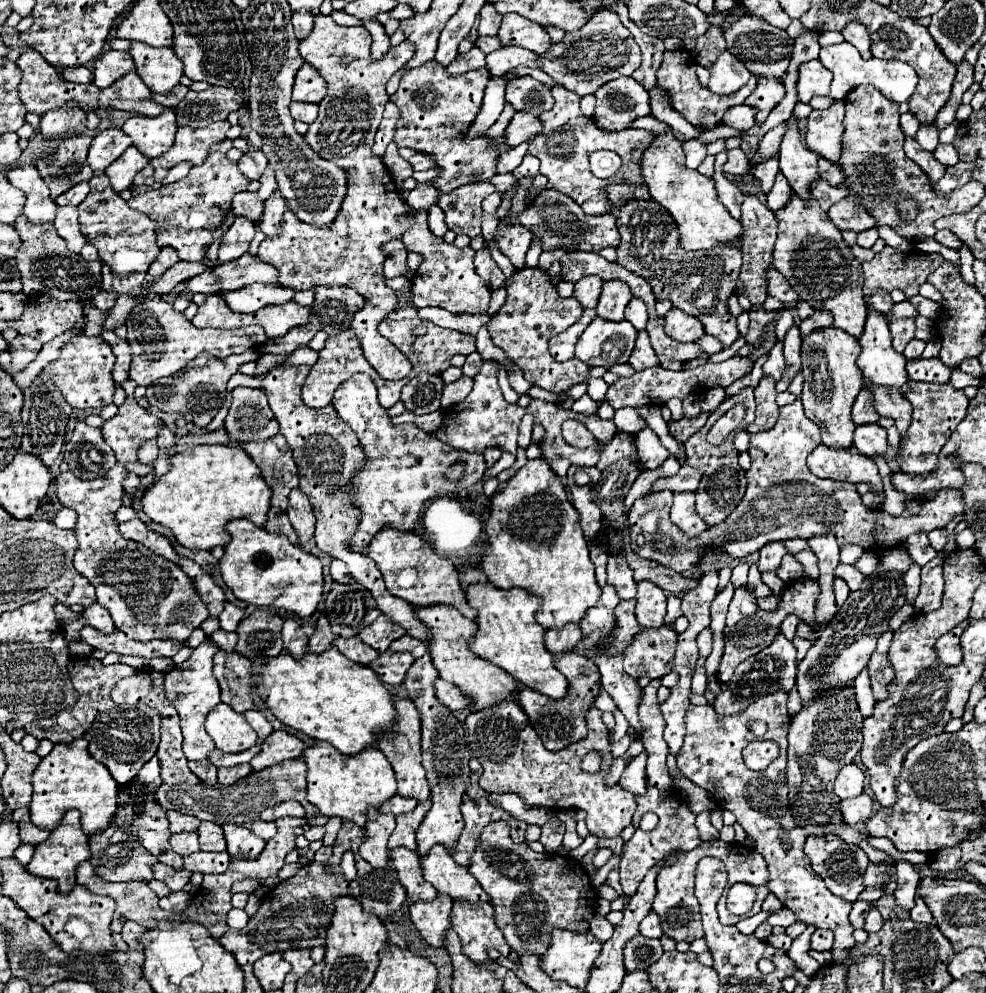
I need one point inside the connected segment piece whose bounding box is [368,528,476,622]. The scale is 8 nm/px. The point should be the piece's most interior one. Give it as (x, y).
(412, 571)

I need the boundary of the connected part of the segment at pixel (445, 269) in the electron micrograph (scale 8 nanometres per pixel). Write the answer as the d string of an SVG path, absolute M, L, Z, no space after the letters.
M418 210L414 228L408 228L402 236L402 242L408 250L418 252L424 256L420 268L412 278L412 302L416 308L424 306L438 306L454 314L486 314L490 306L490 288L480 280L474 270L474 250L470 246L456 248L454 244L444 242L442 238L434 236L426 224L426 212Z

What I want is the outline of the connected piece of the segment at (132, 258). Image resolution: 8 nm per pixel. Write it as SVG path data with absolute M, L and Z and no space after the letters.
M94 176L90 180L90 194L78 206L78 212L82 234L98 248L100 262L110 266L116 276L130 276L136 272L146 274L150 264L158 258L160 246L154 240L154 222L142 212L130 210L128 202L110 188L106 176Z

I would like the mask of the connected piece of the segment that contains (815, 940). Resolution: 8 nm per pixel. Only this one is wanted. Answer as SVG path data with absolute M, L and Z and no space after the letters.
M816 930L814 934L812 934L812 950L820 950L820 952L824 952L824 950L830 950L832 948L832 942L834 942L834 934L830 932L830 930Z

